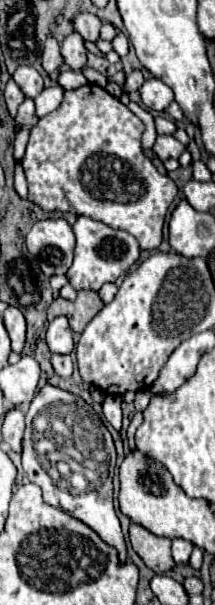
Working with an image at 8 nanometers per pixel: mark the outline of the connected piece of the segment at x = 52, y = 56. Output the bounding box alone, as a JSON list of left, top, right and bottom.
[42,37,64,73]

